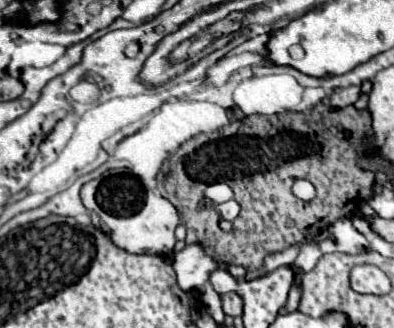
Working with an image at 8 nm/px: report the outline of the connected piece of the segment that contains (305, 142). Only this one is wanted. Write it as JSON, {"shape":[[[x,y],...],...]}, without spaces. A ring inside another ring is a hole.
{"shape":[[[319,103],[319,105],[315,105],[313,109],[303,111],[303,113],[249,115],[249,117],[245,117],[243,121],[233,121],[233,123],[229,123],[229,125],[223,127],[223,129],[217,129],[217,131],[211,131],[211,133],[199,133],[199,135],[191,137],[189,141],[185,141],[185,143],[177,149],[177,153],[171,155],[171,157],[163,163],[163,167],[161,167],[159,175],[157,175],[159,193],[161,193],[165,199],[169,199],[169,201],[177,207],[177,211],[181,213],[181,219],[183,219],[183,223],[185,223],[185,227],[187,227],[187,243],[195,243],[195,241],[203,243],[203,245],[205,245],[205,251],[207,251],[217,263],[233,263],[233,265],[241,265],[241,267],[245,267],[245,269],[263,269],[267,255],[285,251],[285,249],[289,249],[291,245],[299,245],[299,243],[311,241],[315,235],[319,235],[321,229],[327,229],[327,227],[329,227],[331,223],[335,223],[337,219],[355,215],[355,213],[373,197],[375,175],[373,175],[373,171],[361,169],[361,167],[357,165],[357,161],[355,161],[355,157],[367,153],[367,139],[371,137],[371,133],[373,133],[373,117],[371,117],[369,109],[355,109],[353,105],[349,105],[349,107],[345,107],[345,109],[333,109],[331,105]],[[295,179],[307,179],[307,181],[311,181],[311,183],[315,185],[315,189],[317,189],[315,199],[311,199],[311,201],[301,201],[301,199],[297,199],[297,197],[291,193],[291,187],[293,187],[293,181],[295,181]],[[215,181],[225,181],[225,183],[233,189],[235,199],[237,199],[237,203],[241,205],[241,213],[239,213],[239,217],[233,221],[233,231],[231,231],[231,233],[225,233],[225,235],[207,235],[207,209],[199,209],[199,205],[197,205],[199,199],[203,197],[205,185],[207,185],[207,183],[215,183]]]}

